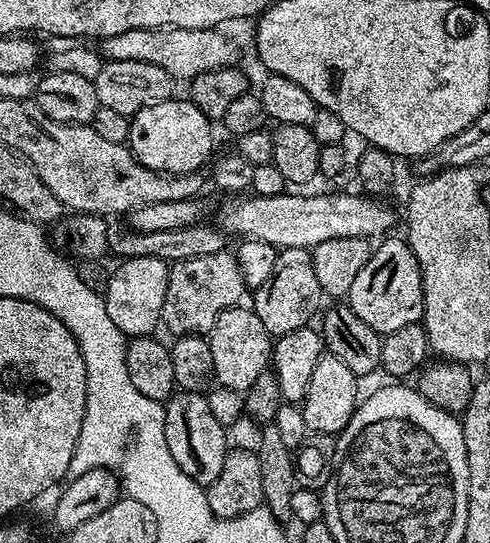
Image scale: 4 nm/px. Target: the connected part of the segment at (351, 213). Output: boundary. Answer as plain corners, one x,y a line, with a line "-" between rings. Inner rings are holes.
286,192
280,194
279,196
267,196
266,198
258,198
256,196
245,196
249,198
242,197
240,200
242,202
237,202
234,206
229,206
225,210
225,215
222,216
221,222
219,222
220,229
224,230
226,235
233,236
233,234
242,234
240,237
242,239
248,240
254,238
260,242
266,242
271,244
274,248
295,248
296,242
305,242
310,248
323,244
323,240
331,240
332,238
342,238
343,236
351,236
352,238
364,238
366,240
373,240
376,234
384,235
386,232
384,230
389,230
393,226
393,210
389,206
384,206
384,201
378,200
376,197
366,196
364,193
357,192
357,194
301,194
305,192
293,192
297,194
292,194
292,192

